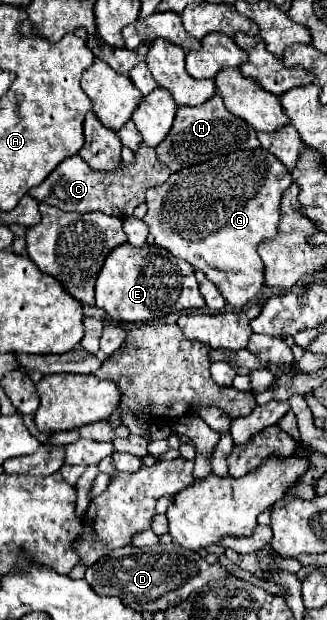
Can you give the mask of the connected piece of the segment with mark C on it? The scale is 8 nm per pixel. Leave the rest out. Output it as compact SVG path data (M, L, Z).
M142 142L140 148L134 152L134 162L120 162L120 168L116 172L96 172L88 168L88 164L80 156L70 156L60 166L56 166L42 184L34 186L28 194L34 200L46 202L64 212L98 210L108 216L126 218L126 216L132 216L134 208L144 202L146 190L166 182L168 176L170 172L168 168L164 168L164 164L160 164L156 150Z

